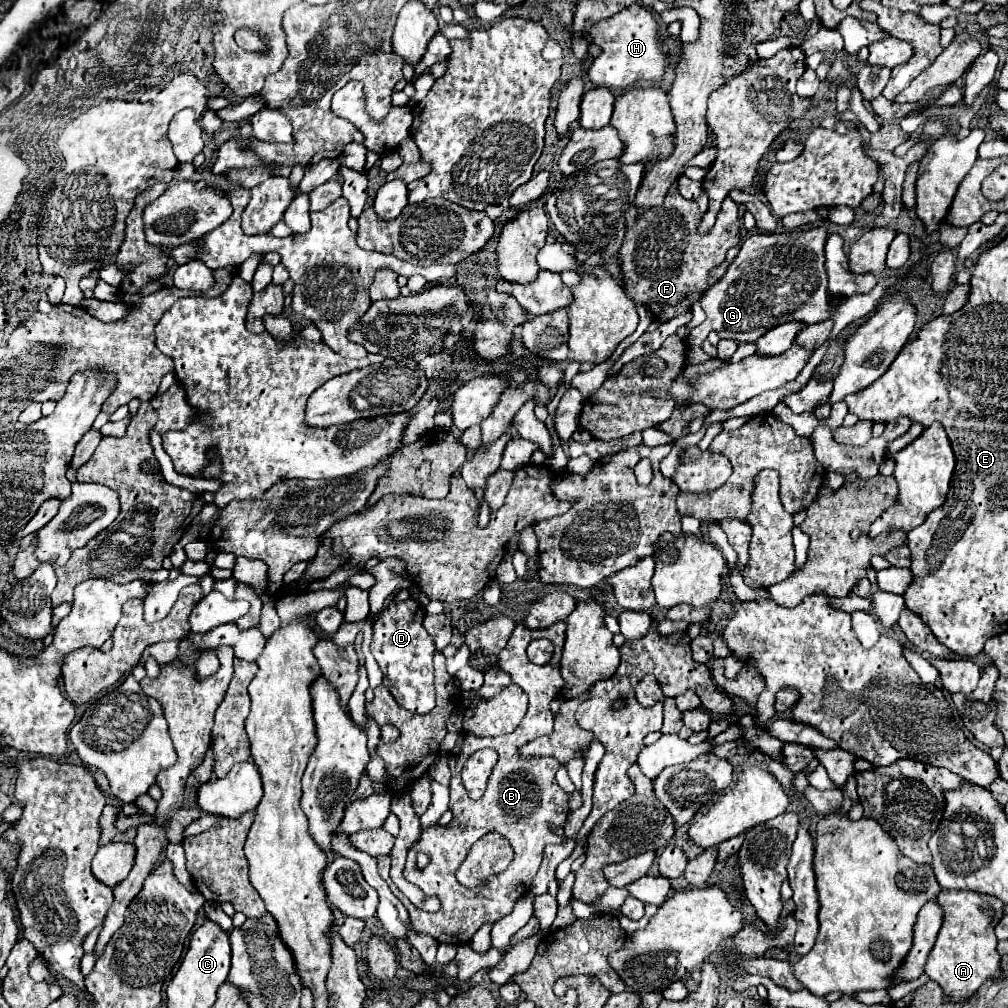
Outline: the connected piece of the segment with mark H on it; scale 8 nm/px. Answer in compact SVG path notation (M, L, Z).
M634 3L628 9L616 13L614 17L594 23L588 29L588 41L602 49L602 53L594 57L590 67L586 69L586 77L596 87L608 87L620 91L640 83L654 83L662 79L668 67L670 49L660 43L658 23L642 3Z

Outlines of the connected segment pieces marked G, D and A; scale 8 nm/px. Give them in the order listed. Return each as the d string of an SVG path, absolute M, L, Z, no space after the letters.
M812 227L808 231L790 231L782 235L750 235L728 265L724 277L702 293L700 305L706 319L688 335L688 345L700 347L710 331L716 331L720 339L754 343L772 327L788 321L812 325L830 319L832 307L828 305L828 277L824 273L826 239L826 227Z
M392 599L372 623L370 651L382 671L382 685L390 691L400 707L412 713L430 713L436 705L432 667L432 655L436 653L436 645L422 627L424 615L424 607L418 601Z
M942 889L936 901L944 911L944 919L926 963L926 975L944 989L950 1001L966 1001L988 977L1000 971L994 927L1002 919L1004 903L990 895L956 889Z

